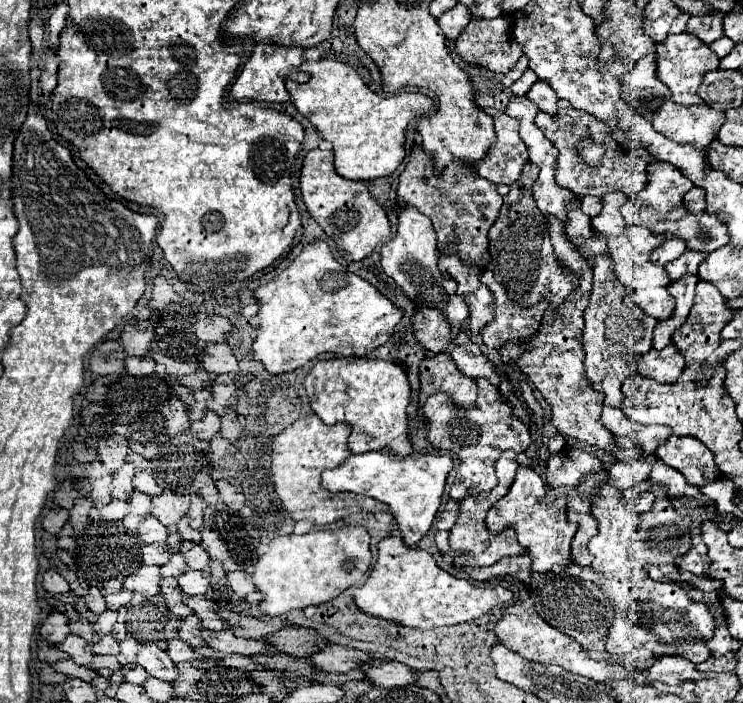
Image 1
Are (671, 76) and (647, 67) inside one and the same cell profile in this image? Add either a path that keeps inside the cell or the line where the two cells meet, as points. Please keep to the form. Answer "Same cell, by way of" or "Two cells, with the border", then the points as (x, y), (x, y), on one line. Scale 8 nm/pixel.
Two cells, with the border (656, 53), (657, 77), (663, 85), (666, 85), (666, 88), (670, 89), (673, 101), (679, 105), (686, 106), (702, 102)

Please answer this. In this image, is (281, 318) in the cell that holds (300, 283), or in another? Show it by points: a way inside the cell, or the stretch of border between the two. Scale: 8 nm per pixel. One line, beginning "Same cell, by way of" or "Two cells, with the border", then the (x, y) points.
Same cell, by way of (291, 301)

